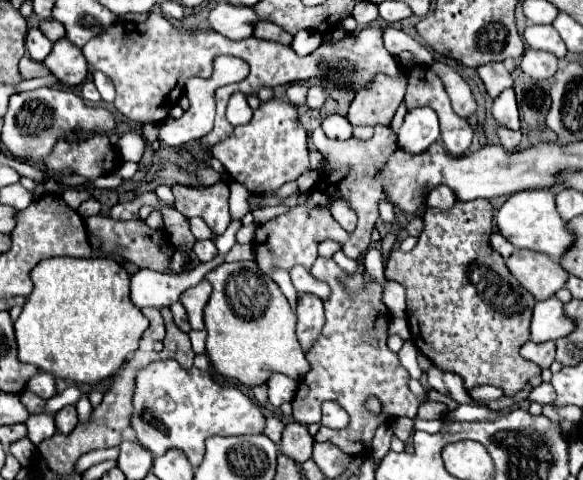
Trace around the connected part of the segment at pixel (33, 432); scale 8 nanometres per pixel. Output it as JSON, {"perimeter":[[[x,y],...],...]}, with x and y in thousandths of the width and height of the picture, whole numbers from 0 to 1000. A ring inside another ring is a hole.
{"perimeter":[[[57,863],[50,867],[50,875],[43,879],[46,883],[46,913],[57,921],[57,925],[70,925],[77,913],[91,908],[98,896],[94,896],[94,875],[87,863]]]}

